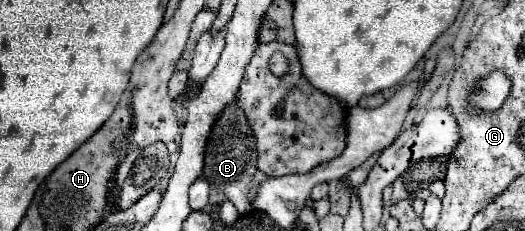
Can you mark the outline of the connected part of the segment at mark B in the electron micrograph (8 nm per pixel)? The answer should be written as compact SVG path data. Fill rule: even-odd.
M237 103L229 105L225 109L225 113L219 117L219 121L215 123L213 131L211 131L203 177L215 189L219 189L223 195L227 195L227 199L239 209L241 215L251 211L251 203L247 199L247 193L249 193L249 187L251 187L253 173L257 171L255 163L257 163L257 151L255 151L255 139L253 139L251 127L249 127L243 111L239 109L239 105Z

